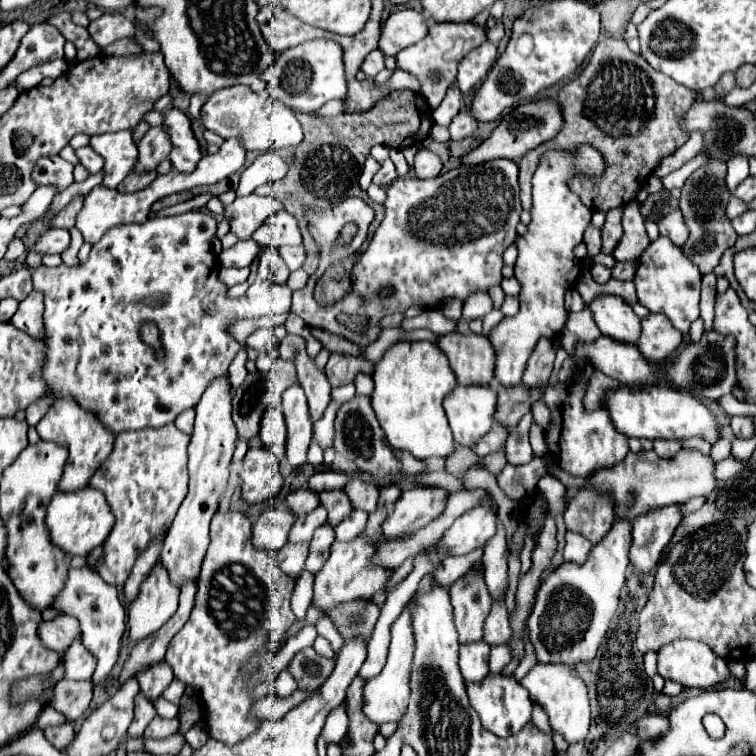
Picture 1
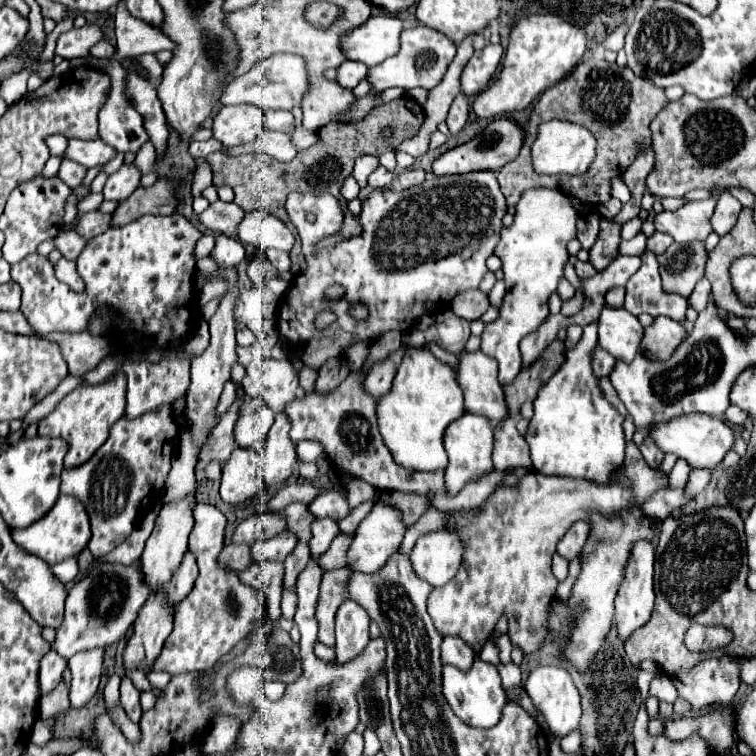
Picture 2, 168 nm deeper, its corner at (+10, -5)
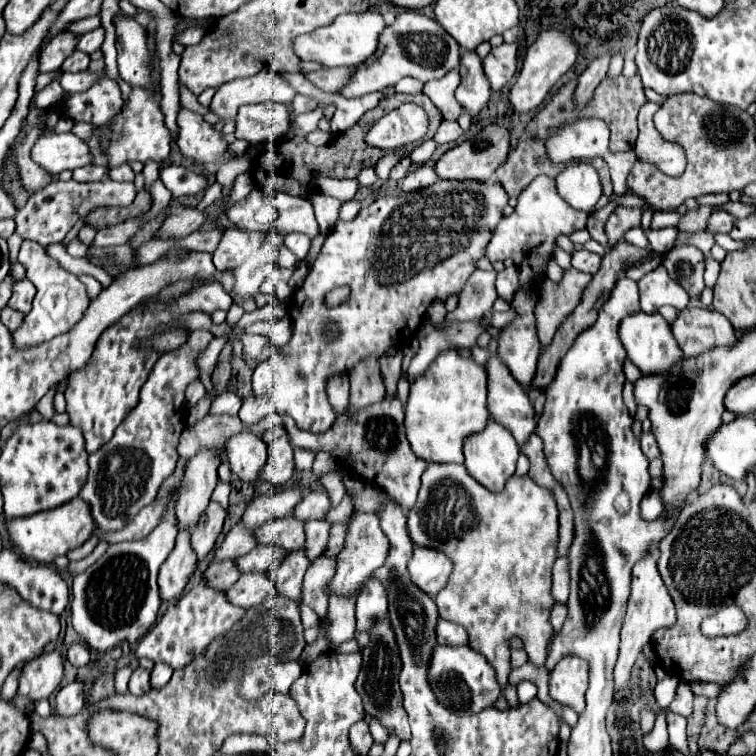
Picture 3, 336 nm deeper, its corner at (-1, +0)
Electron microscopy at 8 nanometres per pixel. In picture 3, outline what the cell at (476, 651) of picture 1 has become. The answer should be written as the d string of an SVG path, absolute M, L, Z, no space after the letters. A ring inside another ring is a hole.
M439 620L437 622L437 642L439 644L467 644L467 634L463 630L463 626L455 624L455 622L447 622L447 620Z

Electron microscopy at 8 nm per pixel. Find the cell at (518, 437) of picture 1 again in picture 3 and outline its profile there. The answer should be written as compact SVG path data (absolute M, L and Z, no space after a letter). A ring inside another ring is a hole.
M385 398L383 402L373 404L355 416L341 414L335 420L335 424L323 434L299 430L295 422L287 416L283 416L283 424L287 428L287 434L293 446L309 450L313 454L317 452L331 454L333 458L347 464L359 478L369 480L377 484L379 488L383 488L407 514L417 500L417 492L421 486L421 474L427 468L427 462L413 454L411 444L407 442L407 436L405 436L403 418L405 414L403 414L403 404L399 402L399 398L393 398L393 400Z

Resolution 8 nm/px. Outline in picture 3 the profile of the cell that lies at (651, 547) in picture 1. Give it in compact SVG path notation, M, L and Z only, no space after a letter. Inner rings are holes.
M649 554L645 558L641 558L631 572L631 596L627 602L627 616L623 622L623 630L621 630L621 646L619 646L619 660L615 664L613 670L613 692L617 694L619 690L623 690L629 684L629 676L631 676L631 668L635 664L635 660L639 658L641 650L645 644L649 644L651 636L655 630L659 628L671 628L677 622L675 616L675 604L659 576L657 570L657 558L655 554Z

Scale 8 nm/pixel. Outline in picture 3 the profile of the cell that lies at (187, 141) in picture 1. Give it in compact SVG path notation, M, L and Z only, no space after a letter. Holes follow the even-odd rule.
M113 16L115 22L115 48L117 48L117 64L119 74L131 86L155 86L151 78L151 64L149 64L149 50L145 44L145 28L135 22L131 16Z

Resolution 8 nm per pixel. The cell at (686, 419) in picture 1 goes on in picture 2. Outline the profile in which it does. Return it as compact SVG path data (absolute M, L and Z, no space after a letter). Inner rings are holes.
M680 415L676 419L670 419L668 423L656 423L652 431L646 431L646 435L664 451L674 453L680 459L686 459L692 467L718 467L728 449L732 449L734 433L732 429L720 419L712 415Z

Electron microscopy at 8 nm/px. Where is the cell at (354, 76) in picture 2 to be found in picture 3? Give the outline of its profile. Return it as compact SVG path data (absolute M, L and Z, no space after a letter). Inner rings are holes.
M321 68L321 70L315 70L315 72L307 72L305 78L319 90L339 92L343 82L351 78L349 76L351 72L355 72L355 68Z

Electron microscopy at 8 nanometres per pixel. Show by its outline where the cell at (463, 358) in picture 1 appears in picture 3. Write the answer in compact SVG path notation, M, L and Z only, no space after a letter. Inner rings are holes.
M495 356L487 362L487 402L493 420L505 426L517 440L519 446L527 442L527 438L535 432L535 408L529 402L525 388L511 378L511 372L503 362Z

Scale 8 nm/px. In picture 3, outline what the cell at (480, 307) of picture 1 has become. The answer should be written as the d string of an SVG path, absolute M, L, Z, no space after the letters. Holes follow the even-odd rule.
M475 270L459 294L459 306L447 314L447 320L467 322L489 314L493 302L497 300L495 276L495 270Z

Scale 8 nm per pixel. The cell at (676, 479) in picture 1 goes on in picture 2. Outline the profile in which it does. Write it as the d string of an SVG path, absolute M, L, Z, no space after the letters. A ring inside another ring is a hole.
M634 443L626 445L626 459L620 469L614 471L608 483L594 483L588 479L572 479L572 477L548 477L540 475L536 471L528 473L520 479L520 485L516 489L504 487L502 483L496 485L494 493L484 503L482 511L454 511L450 527L460 533L460 537L466 543L466 553L462 559L462 565L452 581L448 581L444 587L434 589L428 597L428 613L436 625L436 629L442 635L452 635L464 639L474 651L480 651L482 645L488 641L494 625L498 623L500 615L508 615L508 637L514 641L524 653L532 653L540 647L540 643L546 639L546 615L548 605L552 601L552 595L556 593L558 579L552 575L550 561L556 553L556 543L560 537L568 531L572 523L578 519L590 521L590 511L602 513L604 517L614 517L624 509L642 507L646 499L656 495L662 489L670 489L668 473L656 471L646 465L646 461L640 455L640 449Z

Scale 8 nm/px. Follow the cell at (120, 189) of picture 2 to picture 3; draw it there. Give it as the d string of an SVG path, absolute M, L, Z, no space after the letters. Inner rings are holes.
M109 178L101 182L87 182L87 184L81 184L75 180L69 180L69 182L53 180L49 186L45 186L37 194L31 194L25 208L17 212L15 216L17 232L25 240L35 240L41 246L49 246L49 244L61 242L65 234L77 224L77 220L87 216L91 210L111 208L111 206L129 206L133 200L135 200L133 182L113 182Z

